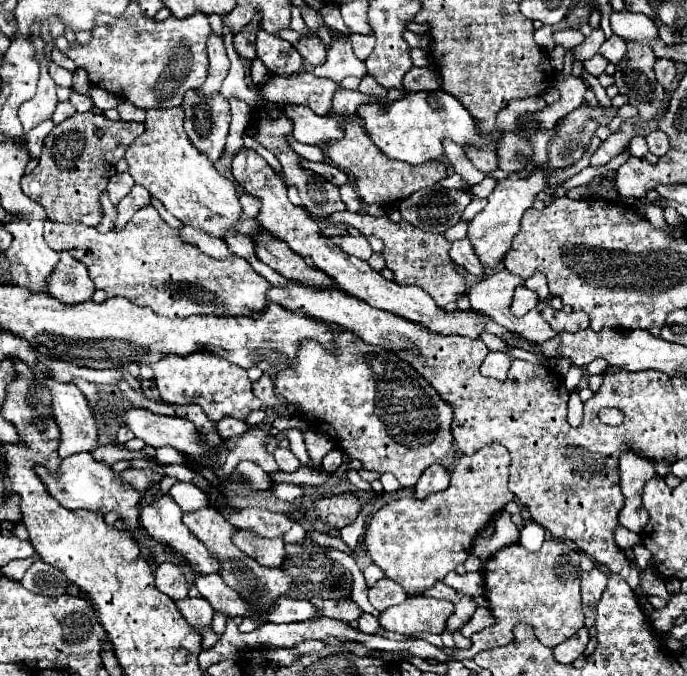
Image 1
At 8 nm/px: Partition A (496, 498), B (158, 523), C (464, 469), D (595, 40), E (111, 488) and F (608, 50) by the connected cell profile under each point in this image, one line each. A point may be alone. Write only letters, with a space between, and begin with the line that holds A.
A C
B
D
E
F

